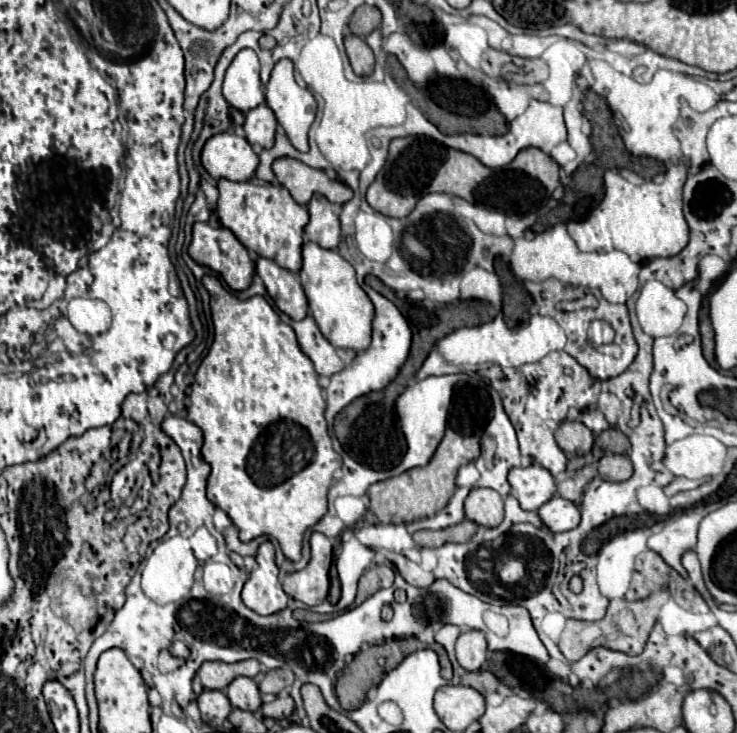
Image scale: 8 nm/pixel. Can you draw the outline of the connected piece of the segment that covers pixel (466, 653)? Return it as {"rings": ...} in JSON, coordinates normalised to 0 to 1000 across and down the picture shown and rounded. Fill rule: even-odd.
{"rings":[[[654,861],[624,864],[619,874],[619,899],[632,915],[649,915],[659,902],[659,872]]]}

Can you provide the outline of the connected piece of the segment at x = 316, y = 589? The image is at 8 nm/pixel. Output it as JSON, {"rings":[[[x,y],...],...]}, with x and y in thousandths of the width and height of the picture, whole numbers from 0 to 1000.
{"rings":[[[423,727],[421,733],[423,763],[421,768],[402,782],[385,787],[385,806],[421,828],[434,825],[445,814],[448,790],[445,776],[450,771],[450,738],[437,727]]]}

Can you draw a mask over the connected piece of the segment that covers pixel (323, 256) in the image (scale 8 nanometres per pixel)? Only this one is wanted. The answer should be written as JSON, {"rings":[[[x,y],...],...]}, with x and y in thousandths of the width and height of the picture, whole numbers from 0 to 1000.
{"rings":[[[412,332],[410,337],[412,362],[407,367],[407,383],[418,405],[419,426],[431,449],[448,468],[459,476],[494,479],[502,473],[505,438],[507,438],[507,413],[497,397],[486,389],[480,364],[453,340],[437,340],[431,332]]]}

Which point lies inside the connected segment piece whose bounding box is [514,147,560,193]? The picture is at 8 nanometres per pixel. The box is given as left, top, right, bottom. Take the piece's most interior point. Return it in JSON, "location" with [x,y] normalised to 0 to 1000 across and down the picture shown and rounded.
{"location":[731,225]}

